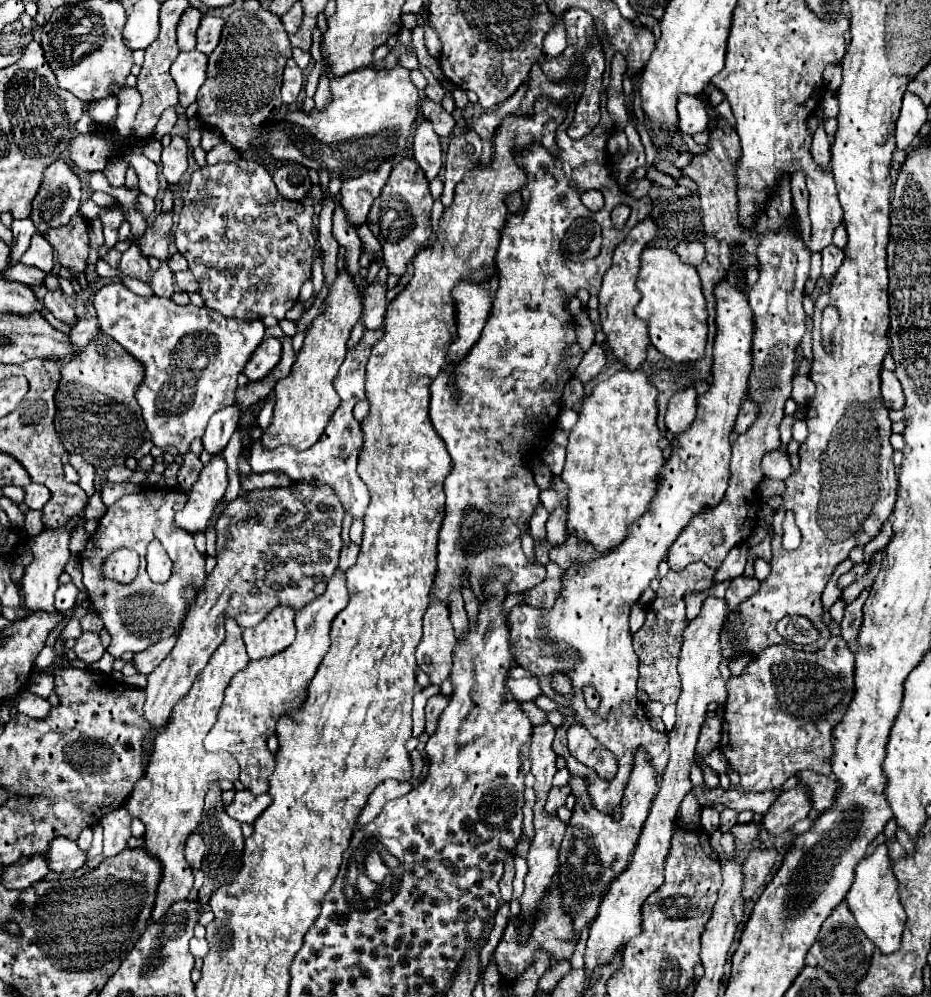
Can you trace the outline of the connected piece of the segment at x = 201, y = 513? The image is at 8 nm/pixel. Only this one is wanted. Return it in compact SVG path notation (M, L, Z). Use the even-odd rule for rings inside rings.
M216 455L212 461L202 469L200 479L188 493L188 503L182 511L176 513L176 525L188 533L206 531L208 519L212 517L214 507L224 497L224 491L228 487L228 475L226 475L226 461Z

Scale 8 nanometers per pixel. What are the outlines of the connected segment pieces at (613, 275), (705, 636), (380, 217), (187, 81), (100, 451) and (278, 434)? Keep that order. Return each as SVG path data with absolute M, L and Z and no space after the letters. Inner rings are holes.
M646 219L638 223L630 233L624 243L620 243L614 251L612 267L604 275L604 283L600 289L600 321L602 321L602 331L608 341L610 353L624 363L628 371L636 371L642 367L646 359L646 347L648 347L648 333L646 333L646 323L640 321L634 315L634 307L640 301L640 291L636 289L636 279L640 271L640 255L646 249L646 245L654 239L656 225L652 219Z
M708 595L708 599L702 605L700 615L690 621L690 625L684 631L684 643L682 653L678 661L678 673L682 679L682 693L676 703L676 723L674 729L668 733L670 737L670 761L662 775L660 789L652 801L650 815L644 823L644 829L640 833L638 845L632 853L632 861L628 869L618 875L616 881L612 881L602 905L600 913L596 917L596 923L592 923L592 933L588 935L586 943L586 969L592 971L598 965L608 965L614 957L614 953L620 949L620 945L628 943L640 933L640 907L660 887L660 857L670 849L672 841L672 825L676 825L676 813L682 803L682 799L692 789L690 783L690 767L694 763L694 749L700 735L700 727L706 717L706 709L710 703L718 703L724 707L724 701L728 697L726 683L720 677L718 665L722 661L720 653L720 631L722 623L726 621L728 605L726 599L718 599L714 595Z
M404 157L398 161L390 173L388 183L384 185L380 197L374 201L368 213L368 227L372 235L382 245L382 263L390 273L402 277L406 273L406 263L418 253L418 249L430 239L430 211L432 211L432 195L428 189L428 181L424 179L424 171L416 165L416 159Z
M200 51L180 53L174 59L170 73L176 81L180 93L180 105L184 109L196 101L198 89L206 81L206 65L208 65L208 57Z
M98 333L90 339L90 343L68 363L62 365L62 379L60 387L56 391L56 431L60 439L64 441L64 447L68 453L82 455L88 463L100 465L104 469L112 465L124 465L128 457L136 453L136 449L146 439L144 419L140 413L140 405L136 401L136 389L140 381L144 379L144 367L112 337L106 333Z
M346 269L338 271L328 295L320 307L320 313L310 323L306 331L304 345L292 365L292 371L286 379L280 379L274 387L274 417L270 429L262 435L264 447L280 447L292 445L294 449L310 449L326 429L332 413L340 405L340 397L334 391L332 383L346 357L346 341L350 337L350 329L362 315L362 293L360 287L352 281Z

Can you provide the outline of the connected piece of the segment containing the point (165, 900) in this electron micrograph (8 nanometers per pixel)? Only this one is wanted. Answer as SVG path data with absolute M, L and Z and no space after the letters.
M226 617L224 643L214 651L206 669L196 677L186 697L182 697L172 707L166 729L154 741L154 753L150 757L146 775L134 785L134 791L124 803L130 817L140 817L146 825L146 849L164 865L152 919L160 919L172 903L186 899L192 889L194 877L192 869L184 861L184 841L188 839L188 833L194 833L194 829L202 821L202 807L208 783L214 779L228 779L234 783L240 775L238 761L230 753L208 753L202 741L216 723L216 715L224 701L224 691L230 679L246 665L248 655L242 641L242 629L236 625L234 619Z

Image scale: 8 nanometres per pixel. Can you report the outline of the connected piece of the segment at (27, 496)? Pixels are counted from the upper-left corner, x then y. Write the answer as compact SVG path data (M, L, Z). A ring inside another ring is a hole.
M30 483L24 487L24 503L30 507L30 509L42 509L50 499L50 493L48 489L44 489L44 485L36 485L36 483Z

